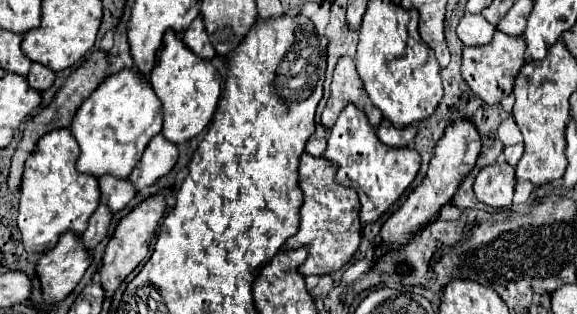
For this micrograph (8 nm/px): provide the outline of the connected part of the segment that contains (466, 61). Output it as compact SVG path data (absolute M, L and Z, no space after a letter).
M495 33L491 43L481 47L463 47L463 63L461 63L461 77L471 87L471 91L483 99L487 105L497 105L503 97L513 91L515 77L525 63L523 41L519 37L511 37L505 33Z

